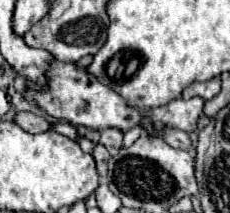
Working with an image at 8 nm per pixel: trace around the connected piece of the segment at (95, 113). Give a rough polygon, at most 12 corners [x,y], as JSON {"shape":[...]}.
{"shape":[[55,61],[43,93],[25,97],[55,119],[127,131],[139,109],[75,63]]}

